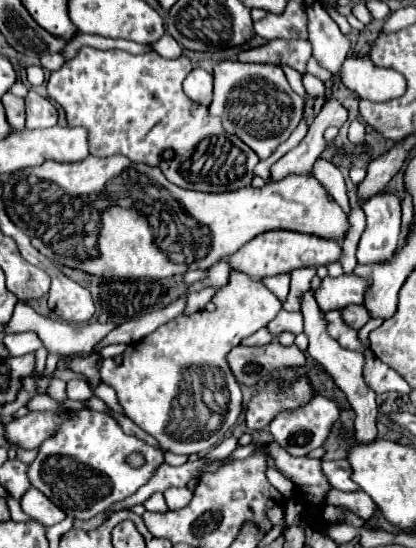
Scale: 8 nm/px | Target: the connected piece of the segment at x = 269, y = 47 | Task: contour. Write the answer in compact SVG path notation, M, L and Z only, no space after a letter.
M276 39L266 43L264 47L252 49L252 51L242 51L238 55L240 61L244 63L270 63L270 65L288 65L296 69L298 73L306 73L306 63L312 55L312 47L308 41L294 39L294 41L284 41Z

